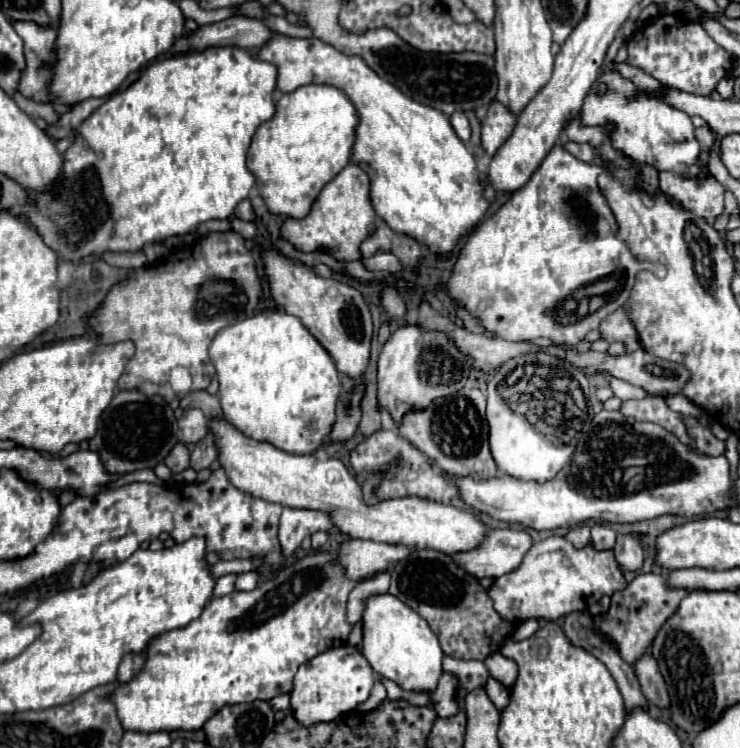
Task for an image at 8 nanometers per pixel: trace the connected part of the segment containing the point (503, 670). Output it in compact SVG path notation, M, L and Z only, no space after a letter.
M494 651L484 659L484 665L488 667L490 677L500 681L506 689L510 689L514 685L516 675L518 675L518 665L512 659L504 657L500 651Z

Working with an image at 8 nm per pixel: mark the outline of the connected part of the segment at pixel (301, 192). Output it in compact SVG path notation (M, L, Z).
M304 85L280 95L274 117L258 127L246 159L270 213L302 219L310 211L318 191L350 163L356 123L354 105L336 87Z

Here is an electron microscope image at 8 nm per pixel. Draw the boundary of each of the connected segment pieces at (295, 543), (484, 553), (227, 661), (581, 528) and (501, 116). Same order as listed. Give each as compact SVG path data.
M286 507L280 519L280 545L286 557L290 557L302 543L304 537L316 531L328 531L332 527L330 517L322 511L292 509Z
M492 529L484 541L470 549L450 555L466 573L482 577L500 577L514 571L522 563L522 555L530 549L532 537L516 529Z
M314 553L280 569L254 591L232 591L208 601L202 615L190 625L150 639L140 673L108 695L116 705L124 731L198 731L226 705L248 703L250 699L270 701L274 695L290 693L292 679L302 663L322 651L346 643L352 631L346 623L346 599L356 583L358 581L346 579L336 553Z
M576 525L572 527L568 533L566 533L566 539L576 547L576 549L582 549L590 543L590 527L586 525Z
M492 101L486 119L482 121L482 149L488 155L494 155L498 147L510 137L514 125L516 125L516 115L512 115L502 103Z

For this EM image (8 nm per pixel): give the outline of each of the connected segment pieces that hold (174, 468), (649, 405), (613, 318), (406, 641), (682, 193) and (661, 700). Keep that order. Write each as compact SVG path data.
M176 443L172 447L172 451L168 453L168 457L164 459L164 463L170 467L172 473L184 471L188 467L188 463L190 463L190 451L188 451L188 447L184 443Z
M648 397L648 399L642 399L642 401L624 401L620 411L624 415L634 417L634 419L658 423L658 425L666 427L666 431L678 435L678 439L682 439L682 443L692 445L692 439L688 437L686 427L682 423L682 415L670 411L662 397Z
M628 305L620 307L618 311L614 311L614 315L608 315L602 321L600 331L602 331L604 339L610 341L610 343L622 341L626 345L626 351L638 351L638 349L642 349L638 333L634 331L634 327L630 323L630 317L628 317Z
M370 595L362 613L362 655L370 667L406 691L434 691L442 675L442 649L428 623L398 597Z
M662 171L660 189L684 209L704 217L710 225L714 225L714 219L724 211L724 187L714 177L694 181L678 173Z
M642 655L634 663L634 671L636 671L636 677L640 681L642 693L648 699L648 703L652 703L652 705L656 705L660 709L666 709L670 705L670 699L668 699L664 679L662 679L662 675L658 671L656 659L652 655Z

